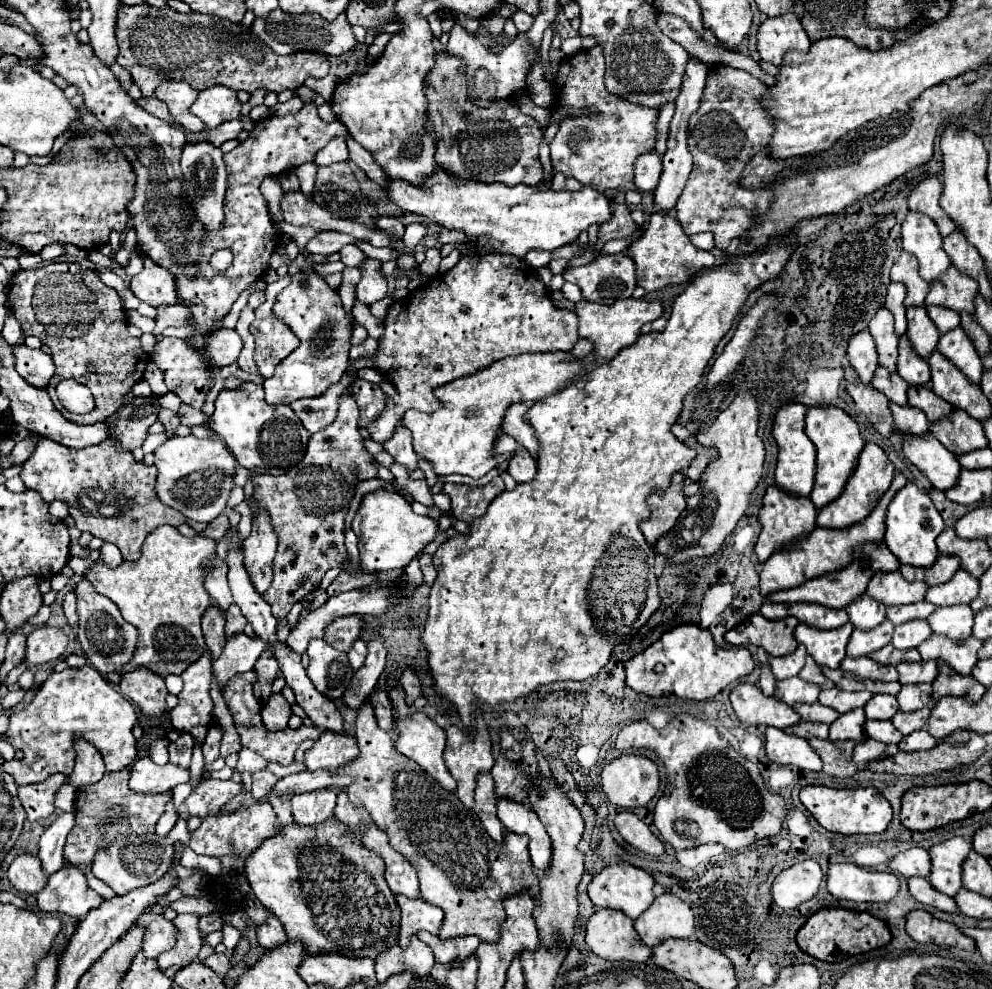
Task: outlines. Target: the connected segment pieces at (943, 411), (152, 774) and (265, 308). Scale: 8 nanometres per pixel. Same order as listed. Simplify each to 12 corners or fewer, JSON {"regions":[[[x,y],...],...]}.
{"regions":[[[909,389],[909,405],[921,409],[927,421],[953,413],[931,389]],[[149,757],[131,765],[129,787],[163,793],[189,781],[189,769],[155,765]],[[287,273],[267,286],[251,333],[255,363],[265,379],[299,345],[273,313]]]}

